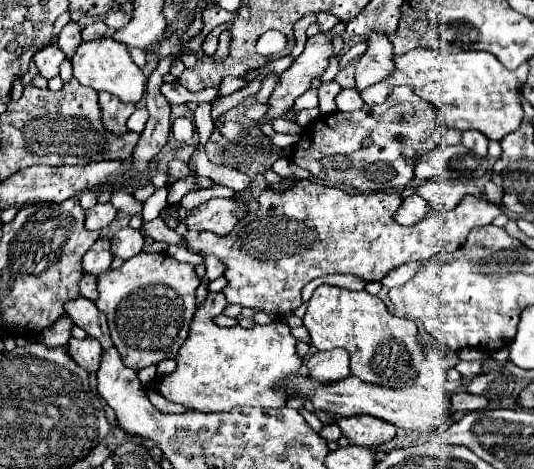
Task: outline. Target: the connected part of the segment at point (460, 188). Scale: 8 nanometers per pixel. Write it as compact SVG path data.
M432 180L432 182L418 186L416 190L426 202L430 202L428 206L432 210L452 210L462 202L464 196L474 196L474 198L484 196L478 186L452 182L452 180L442 180L442 182Z

